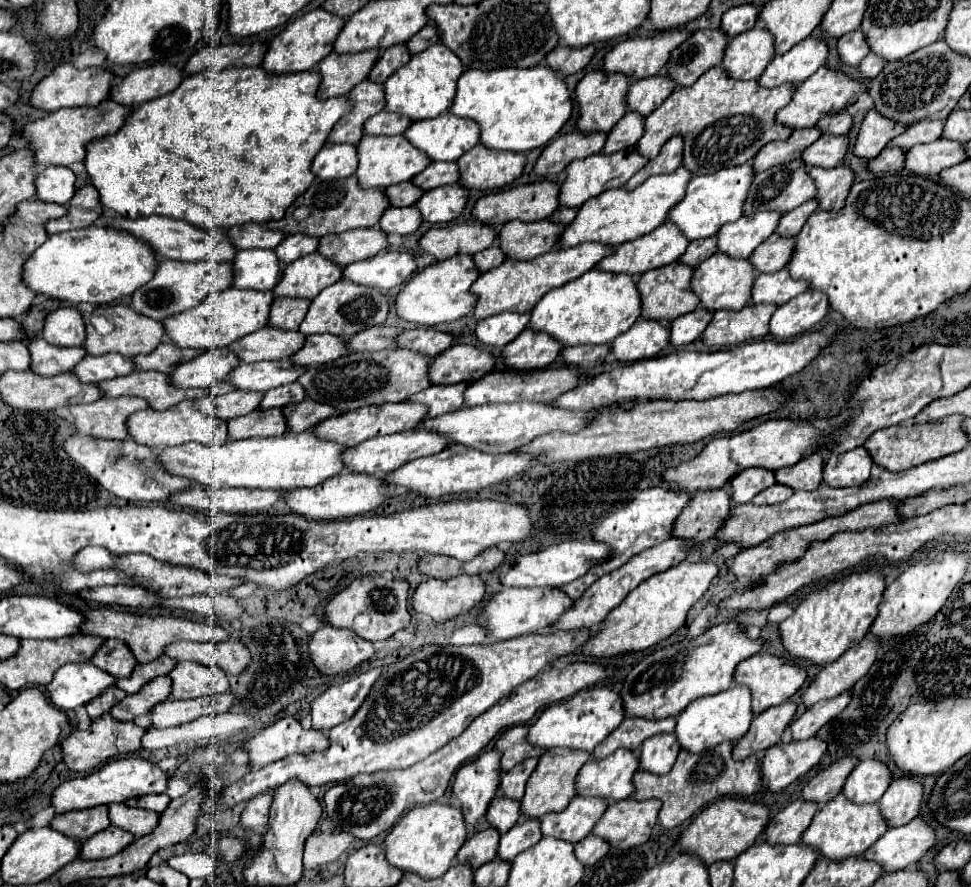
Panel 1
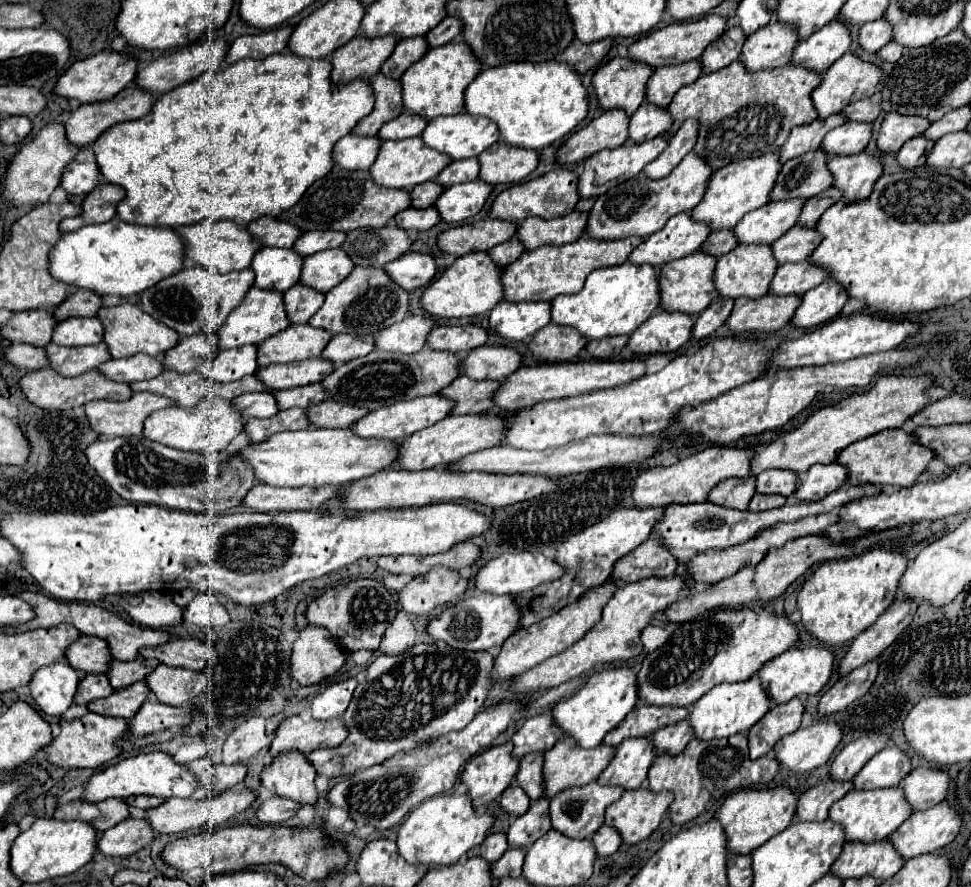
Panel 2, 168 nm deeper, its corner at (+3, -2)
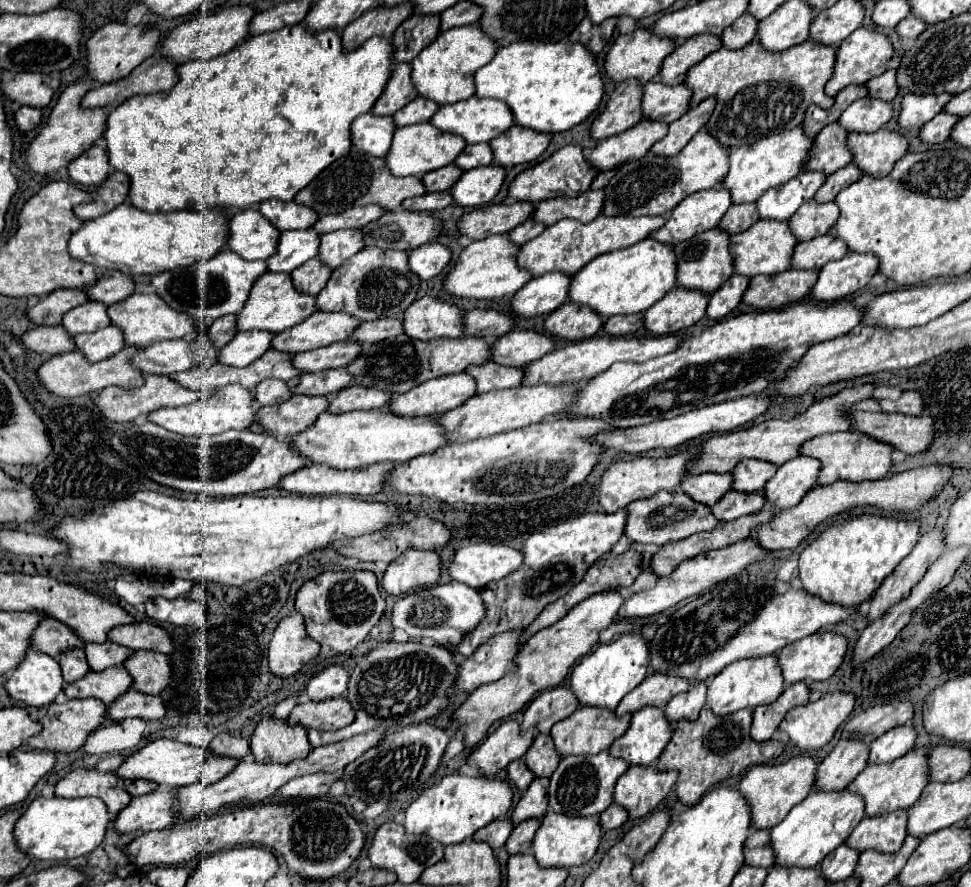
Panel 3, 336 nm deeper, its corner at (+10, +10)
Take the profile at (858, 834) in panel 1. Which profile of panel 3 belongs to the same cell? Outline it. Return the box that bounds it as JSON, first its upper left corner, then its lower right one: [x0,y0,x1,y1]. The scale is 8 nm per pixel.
[848,746,930,816]

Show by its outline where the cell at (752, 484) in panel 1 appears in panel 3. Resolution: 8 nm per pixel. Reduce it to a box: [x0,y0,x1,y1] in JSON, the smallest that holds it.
[680,472,732,506]

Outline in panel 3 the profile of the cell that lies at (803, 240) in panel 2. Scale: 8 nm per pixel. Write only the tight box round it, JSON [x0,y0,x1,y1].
[788,200,840,242]

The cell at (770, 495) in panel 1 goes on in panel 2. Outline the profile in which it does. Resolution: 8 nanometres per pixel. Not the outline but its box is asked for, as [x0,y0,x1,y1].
[749,494,787,512]

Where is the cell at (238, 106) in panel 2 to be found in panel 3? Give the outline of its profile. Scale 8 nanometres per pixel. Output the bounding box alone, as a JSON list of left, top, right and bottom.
[104,22,394,212]

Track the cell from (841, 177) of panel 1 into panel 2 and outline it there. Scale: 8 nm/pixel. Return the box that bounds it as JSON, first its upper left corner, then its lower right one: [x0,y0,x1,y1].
[827,152,881,202]

